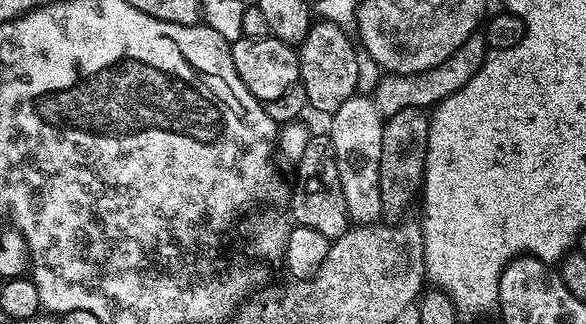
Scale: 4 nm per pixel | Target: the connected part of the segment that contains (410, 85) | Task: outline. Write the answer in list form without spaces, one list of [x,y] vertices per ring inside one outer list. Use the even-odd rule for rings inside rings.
[[[475,33],[470,39],[463,41],[463,45],[459,45],[459,49],[455,49],[455,53],[451,53],[451,57],[446,63],[440,63],[419,73],[407,73],[406,75],[382,74],[377,87],[371,94],[373,104],[381,110],[382,116],[385,117],[412,107],[432,109],[461,89],[481,68],[486,58],[485,40],[480,34]]]

